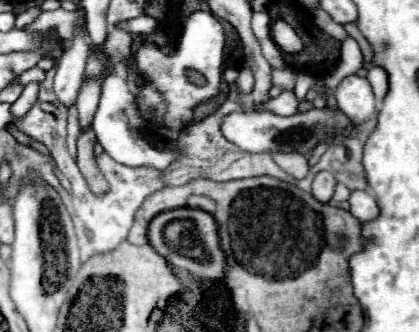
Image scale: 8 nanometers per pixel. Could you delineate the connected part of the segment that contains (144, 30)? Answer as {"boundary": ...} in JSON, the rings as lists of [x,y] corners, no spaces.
{"boundary":[[[139,16],[139,18],[133,18],[133,20],[123,20],[123,22],[115,24],[115,26],[125,26],[125,30],[129,30],[133,34],[149,34],[149,32],[155,30],[157,22],[153,18],[149,18],[149,16]]]}

